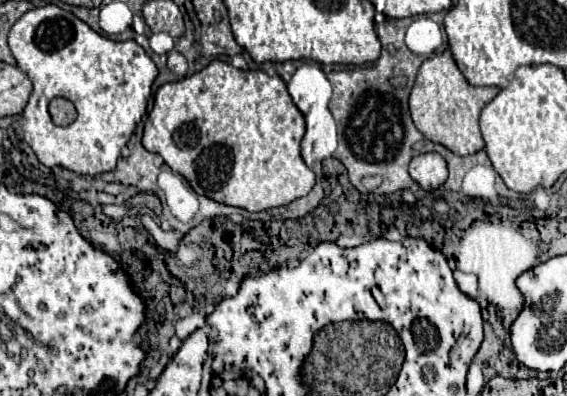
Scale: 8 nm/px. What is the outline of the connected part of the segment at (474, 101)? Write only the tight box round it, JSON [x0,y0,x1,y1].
[410,49,498,157]

